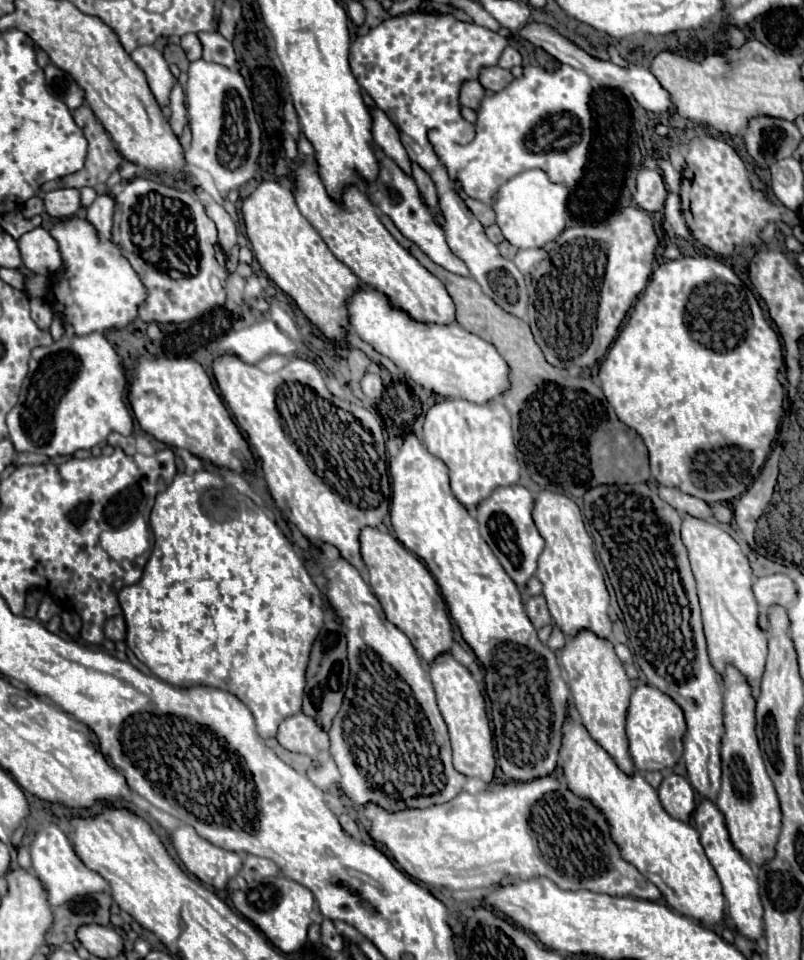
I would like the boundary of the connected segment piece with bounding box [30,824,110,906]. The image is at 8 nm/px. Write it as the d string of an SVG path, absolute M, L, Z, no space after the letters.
M50 824L34 834L34 840L30 844L30 856L32 856L34 874L46 886L50 906L60 906L62 902L68 902L70 898L74 898L78 894L94 894L98 890L102 890L102 892L110 890L108 882L98 872L92 872L82 864L82 860L74 852L70 840L56 824Z

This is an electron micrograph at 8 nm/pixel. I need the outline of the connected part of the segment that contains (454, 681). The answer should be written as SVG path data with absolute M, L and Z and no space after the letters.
M450 652L440 654L430 664L428 674L436 690L436 700L438 700L442 718L448 726L456 770L466 776L476 776L476 778L482 778L484 782L492 782L496 758L494 758L494 746L492 746L492 730L486 714L486 702L478 682L468 672L468 668L460 664Z

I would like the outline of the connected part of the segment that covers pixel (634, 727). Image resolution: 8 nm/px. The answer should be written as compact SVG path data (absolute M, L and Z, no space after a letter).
M640 684L632 692L628 714L626 714L626 738L628 738L628 752L636 770L662 772L664 768L672 768L682 756L684 732L686 732L684 712L670 696L660 692L656 686L648 686L648 684Z

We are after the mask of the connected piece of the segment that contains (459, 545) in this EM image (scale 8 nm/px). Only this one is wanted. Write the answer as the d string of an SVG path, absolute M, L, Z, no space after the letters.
M406 432L402 446L398 454L390 458L388 468L392 478L390 522L396 532L396 538L420 560L424 560L440 586L450 616L458 624L462 638L472 646L478 660L486 668L486 694L492 702L498 766L502 768L506 778L516 782L530 782L534 778L552 774L558 764L558 750L562 738L560 728L566 718L566 700L570 696L556 654L538 640L536 628L524 612L524 604L520 592L516 590L516 584L504 572L502 564L480 536L476 518L452 494L446 464L440 458L432 456L414 432Z

